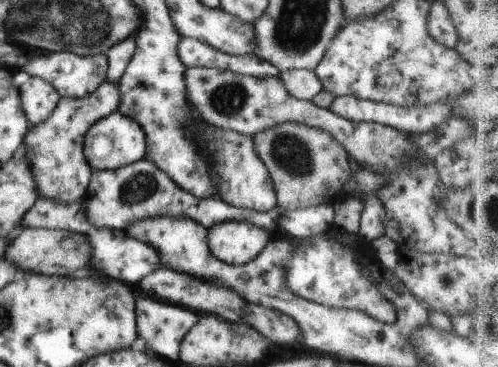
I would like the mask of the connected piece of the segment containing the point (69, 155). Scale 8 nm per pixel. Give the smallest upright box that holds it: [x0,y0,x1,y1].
[24,82,120,204]

